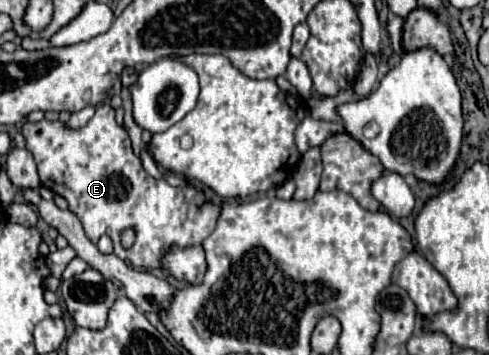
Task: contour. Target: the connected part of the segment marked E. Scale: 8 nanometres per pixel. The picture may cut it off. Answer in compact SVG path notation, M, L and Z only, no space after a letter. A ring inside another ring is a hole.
M99 104L95 116L87 122L83 128L69 128L61 120L41 120L41 122L25 122L19 130L25 138L27 150L35 156L39 180L41 186L49 188L51 192L63 196L69 202L69 210L81 220L85 234L93 244L107 234L113 240L115 254L121 260L129 260L135 268L161 268L163 258L171 252L173 246L177 248L189 248L199 246L215 228L217 216L221 214L221 206L213 200L209 200L201 190L187 186L169 186L165 180L155 180L149 176L141 164L141 160L135 156L131 148L129 134L123 126L117 126L115 122L115 110L109 104ZM133 226L137 230L137 242L131 250L123 250L121 246L121 230Z

